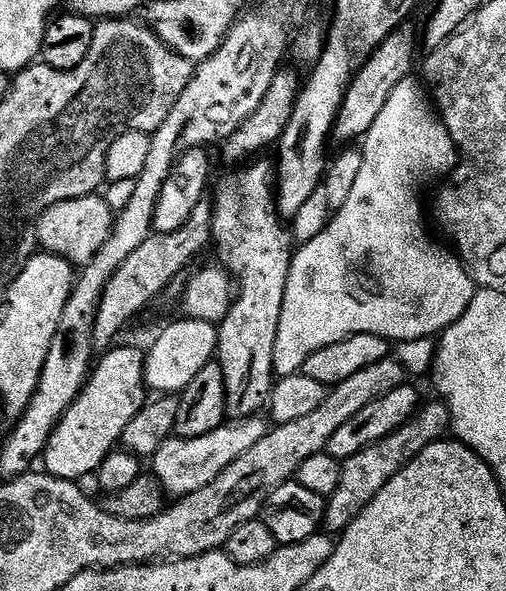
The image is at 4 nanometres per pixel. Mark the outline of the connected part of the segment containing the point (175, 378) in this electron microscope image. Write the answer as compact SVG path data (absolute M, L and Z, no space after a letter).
M178 317L154 339L150 352L145 352L146 385L154 393L181 393L184 388L215 358L218 350L218 327L208 321Z

